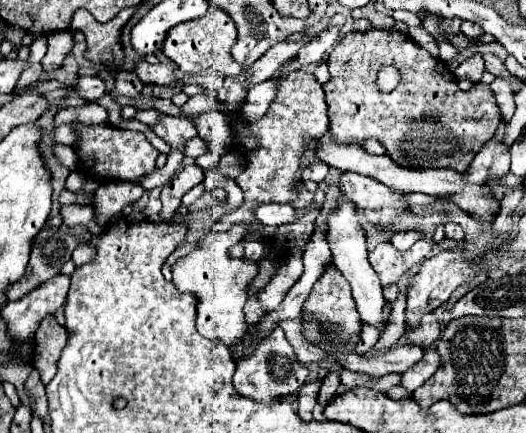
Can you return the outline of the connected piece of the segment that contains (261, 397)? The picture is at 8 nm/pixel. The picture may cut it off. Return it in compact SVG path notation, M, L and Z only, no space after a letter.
M276 327L270 333L270 339L262 339L250 359L236 361L236 373L234 373L234 389L242 397L250 397L258 403L272 403L274 399L282 399L288 395L296 395L300 387L306 383L308 369L296 359L292 345L288 343L284 331Z

